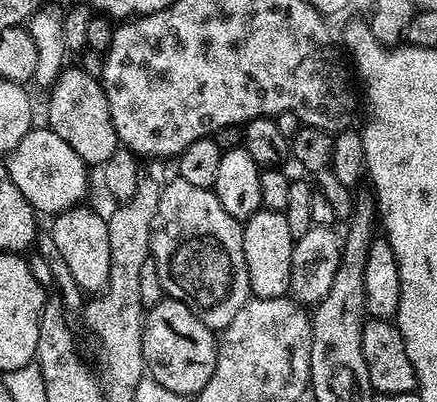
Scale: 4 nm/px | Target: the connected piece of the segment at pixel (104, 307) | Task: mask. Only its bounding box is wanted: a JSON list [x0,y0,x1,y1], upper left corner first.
[81,175,160,377]

